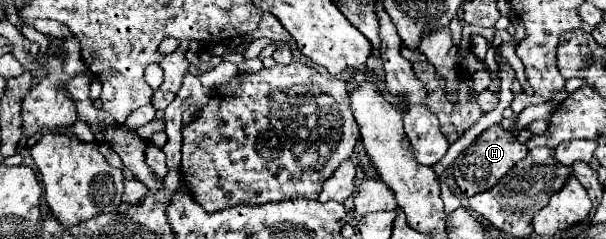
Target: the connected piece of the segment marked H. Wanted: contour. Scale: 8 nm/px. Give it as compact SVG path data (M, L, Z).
M490 126L484 130L474 144L470 144L454 162L454 178L456 184L460 186L464 196L474 196L478 192L484 192L492 188L516 162L526 158L528 148L524 144L516 142L516 136L510 130L504 130L500 126Z

